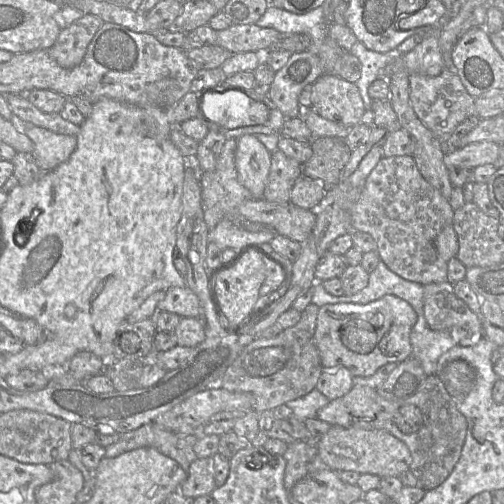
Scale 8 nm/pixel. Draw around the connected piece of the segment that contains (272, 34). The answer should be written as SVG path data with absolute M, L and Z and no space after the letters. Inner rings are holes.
M256 24L231 25L217 32L216 44L231 54L256 52L264 54L282 34Z

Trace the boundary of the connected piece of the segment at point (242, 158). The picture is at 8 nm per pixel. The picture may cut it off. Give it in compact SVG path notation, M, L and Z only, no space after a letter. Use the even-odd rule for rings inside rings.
M245 134L237 139L235 166L239 182L249 190L253 199L262 199L271 166L271 152L255 135Z

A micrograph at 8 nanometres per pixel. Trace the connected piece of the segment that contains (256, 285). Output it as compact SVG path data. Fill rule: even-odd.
M250 250L236 266L216 277L216 294L232 325L242 324L255 308L265 276L264 260L255 250Z

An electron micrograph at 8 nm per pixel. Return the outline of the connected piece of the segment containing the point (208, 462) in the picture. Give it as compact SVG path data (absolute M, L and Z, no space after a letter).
M197 458L187 472L186 480L180 485L180 493L188 498L211 494L216 488L212 458Z

